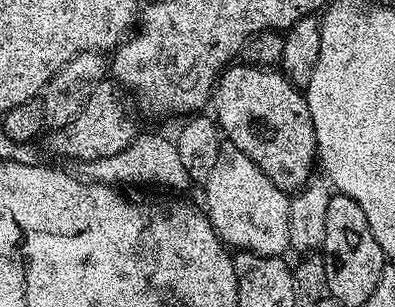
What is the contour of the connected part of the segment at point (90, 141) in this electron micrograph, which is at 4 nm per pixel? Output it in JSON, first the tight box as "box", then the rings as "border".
{"box":[47,81,138,164],"border":[[[115,81],[100,82],[82,112],[78,112],[78,116],[74,116],[74,120],[70,120],[70,124],[61,130],[51,131],[47,135],[49,152],[60,158],[73,158],[73,163],[79,164],[110,157],[126,149],[137,138],[138,128],[123,96],[121,87]]]}

